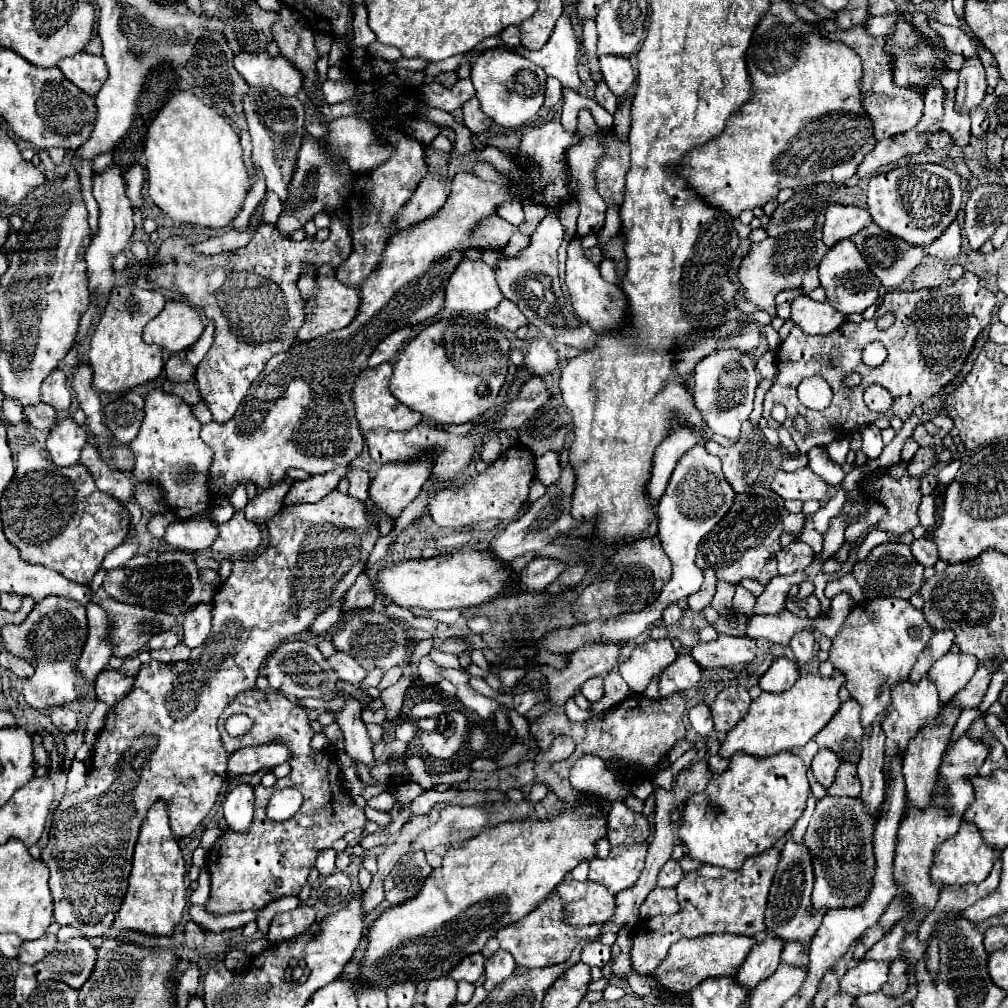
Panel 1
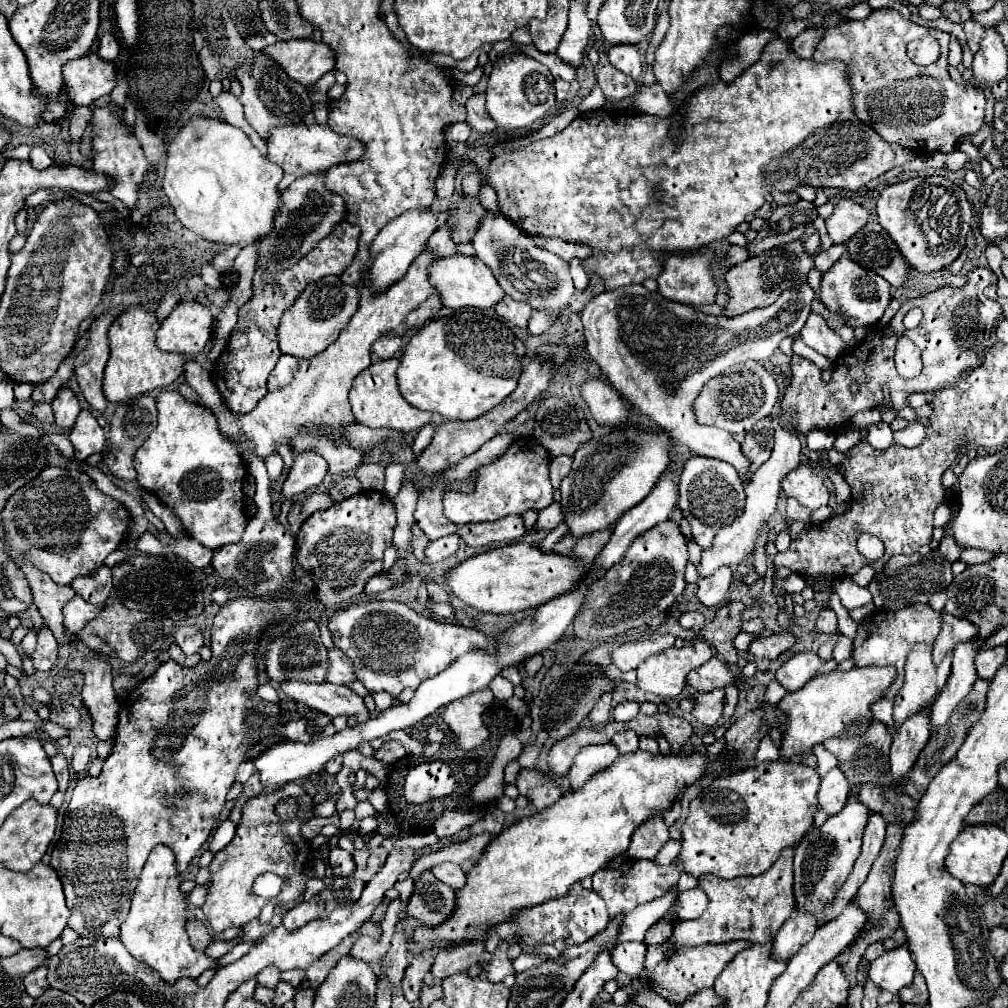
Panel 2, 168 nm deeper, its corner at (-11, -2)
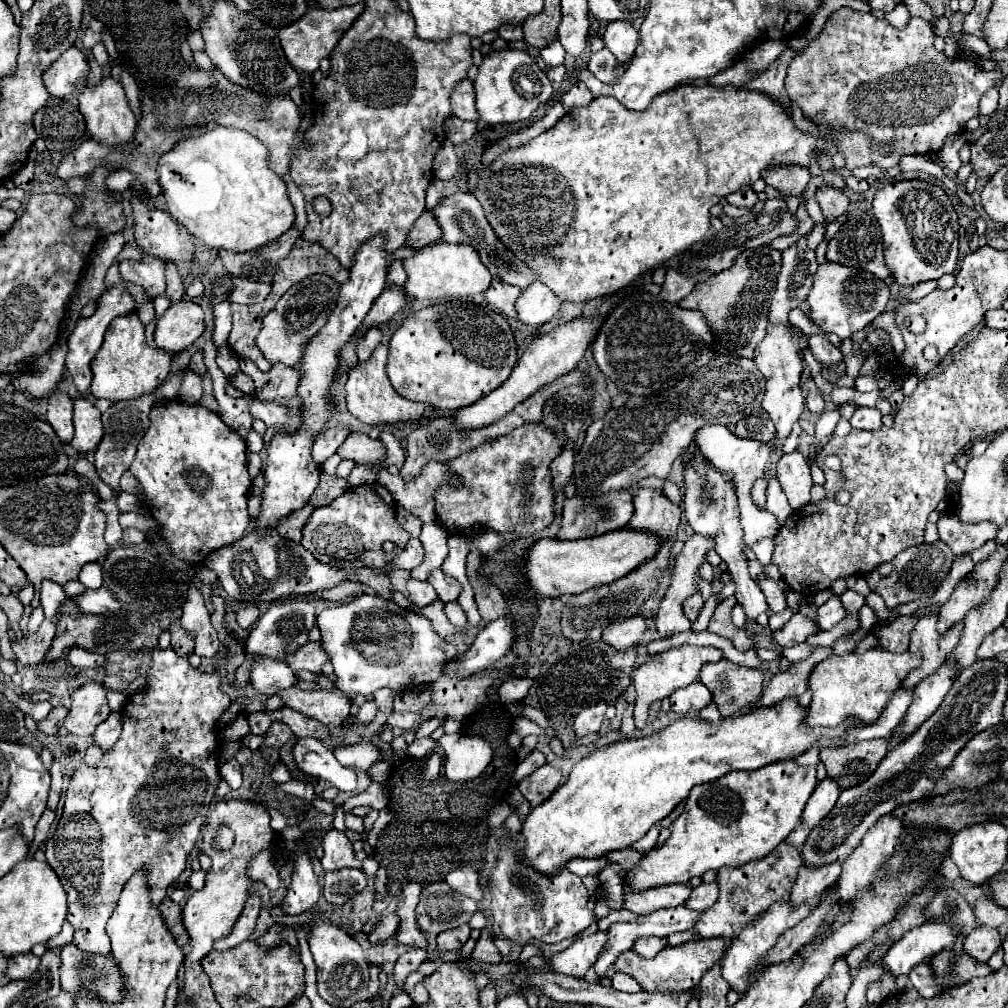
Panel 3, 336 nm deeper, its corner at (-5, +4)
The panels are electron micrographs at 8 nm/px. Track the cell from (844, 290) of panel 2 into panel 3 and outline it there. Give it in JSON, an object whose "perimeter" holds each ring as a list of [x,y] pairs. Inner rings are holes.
{"perimeter":[[[826,262],[814,274],[814,284],[806,298],[810,306],[808,318],[816,326],[820,326],[822,332],[836,334],[844,340],[844,338],[850,338],[854,332],[862,330],[864,326],[868,326],[878,314],[882,314],[886,308],[888,296],[890,296],[888,286],[882,280],[878,280],[874,274],[862,272],[858,268]]]}

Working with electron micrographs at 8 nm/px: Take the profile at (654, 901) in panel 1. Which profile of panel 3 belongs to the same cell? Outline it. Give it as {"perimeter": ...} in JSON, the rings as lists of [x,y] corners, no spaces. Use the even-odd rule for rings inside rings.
{"perimeter":[[[710,882],[710,884],[700,884],[694,888],[690,900],[686,902],[686,908],[690,910],[698,910],[698,912],[704,912],[706,908],[710,908],[718,898],[718,884],[716,882]]]}

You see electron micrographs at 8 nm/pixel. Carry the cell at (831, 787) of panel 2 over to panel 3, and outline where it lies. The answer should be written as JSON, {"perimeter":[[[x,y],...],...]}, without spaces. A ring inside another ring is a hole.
{"perimeter":[[[822,780],[818,784],[818,788],[814,790],[814,794],[810,796],[804,812],[802,812],[802,818],[800,822],[806,826],[806,828],[814,828],[820,824],[820,820],[830,812],[830,808],[834,808],[836,800],[840,796],[840,788],[838,784],[834,784],[834,780]]]}

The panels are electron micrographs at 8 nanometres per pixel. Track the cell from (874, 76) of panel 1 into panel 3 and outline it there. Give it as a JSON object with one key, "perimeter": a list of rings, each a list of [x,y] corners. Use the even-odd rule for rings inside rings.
{"perimeter":[[[840,8],[826,22],[822,34],[798,56],[794,56],[792,64],[788,66],[786,92],[814,124],[868,134],[872,140],[872,150],[876,152],[872,164],[878,168],[892,168],[902,156],[938,152],[948,136],[962,134],[966,130],[966,122],[972,116],[978,116],[978,102],[982,94],[992,86],[1000,86],[1004,74],[1000,70],[986,72],[976,62],[964,60],[962,56],[948,58],[944,52],[934,48],[934,38],[936,34],[932,24],[922,18],[910,18],[904,28],[894,28],[884,18],[878,20],[872,14]],[[884,140],[894,142],[894,154],[888,158],[878,158],[876,144]]]}

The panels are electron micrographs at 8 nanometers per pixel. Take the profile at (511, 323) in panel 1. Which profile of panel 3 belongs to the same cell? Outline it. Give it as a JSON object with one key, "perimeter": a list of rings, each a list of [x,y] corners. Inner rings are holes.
{"perimeter":[[[492,280],[490,288],[484,292],[488,304],[500,312],[504,318],[516,318],[516,310],[514,310],[514,304],[516,304],[516,298],[520,296],[520,288],[518,286],[510,286],[502,280]]]}

